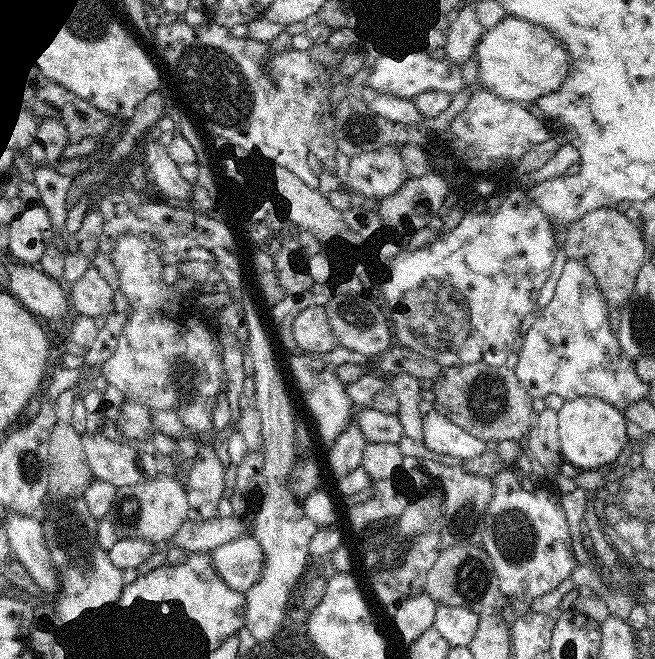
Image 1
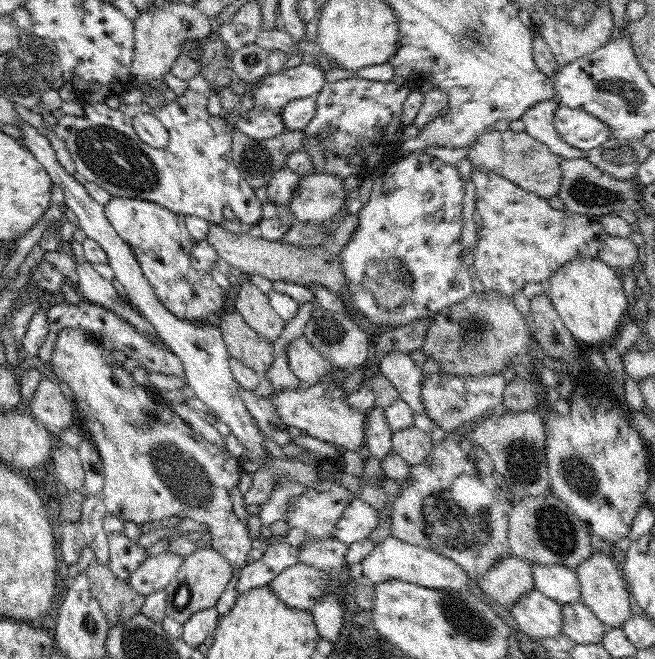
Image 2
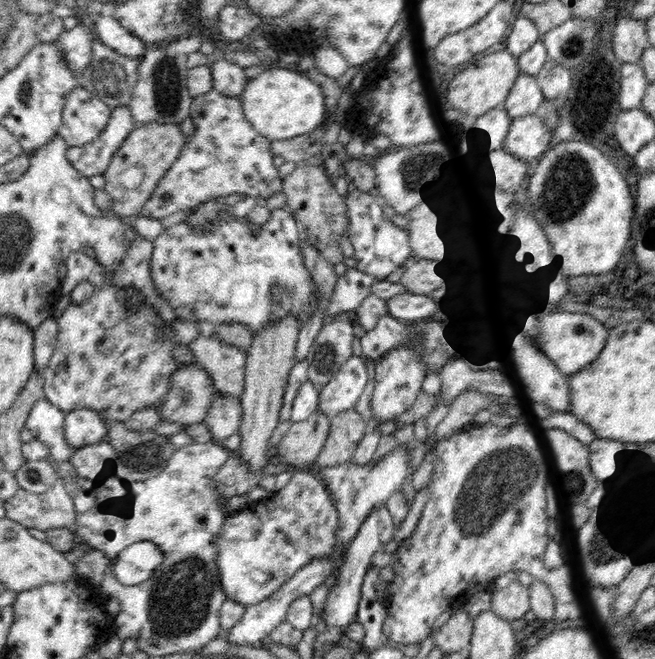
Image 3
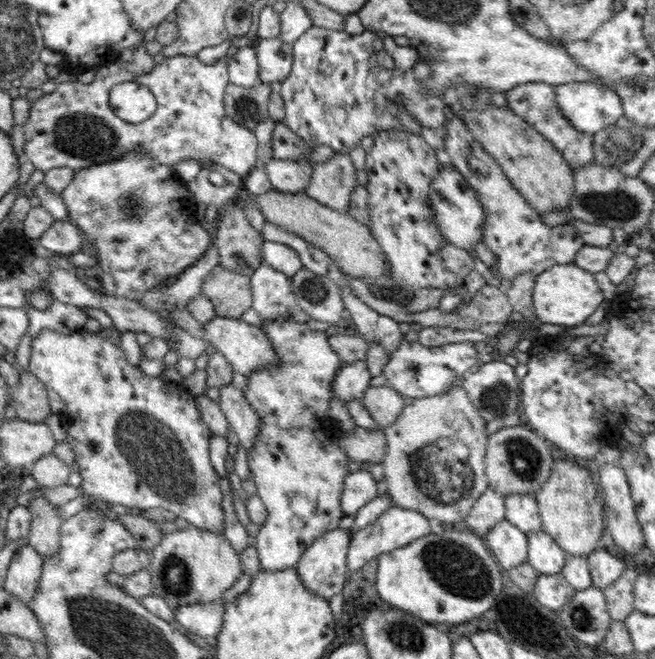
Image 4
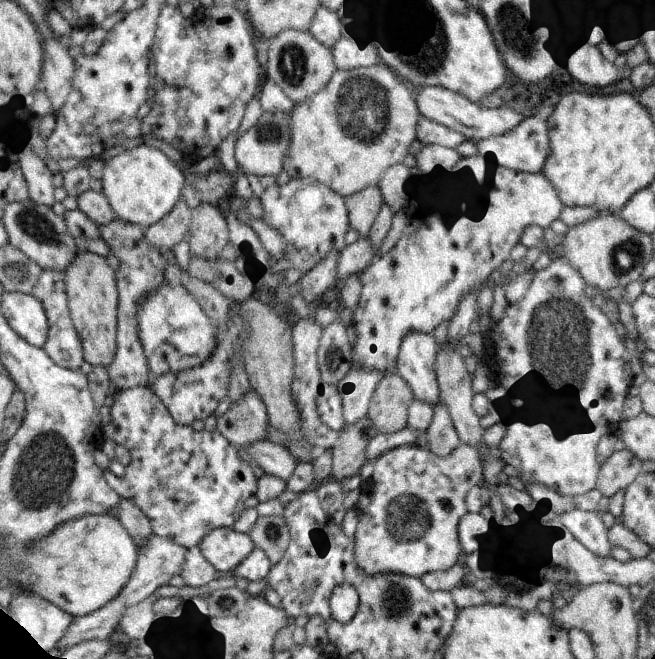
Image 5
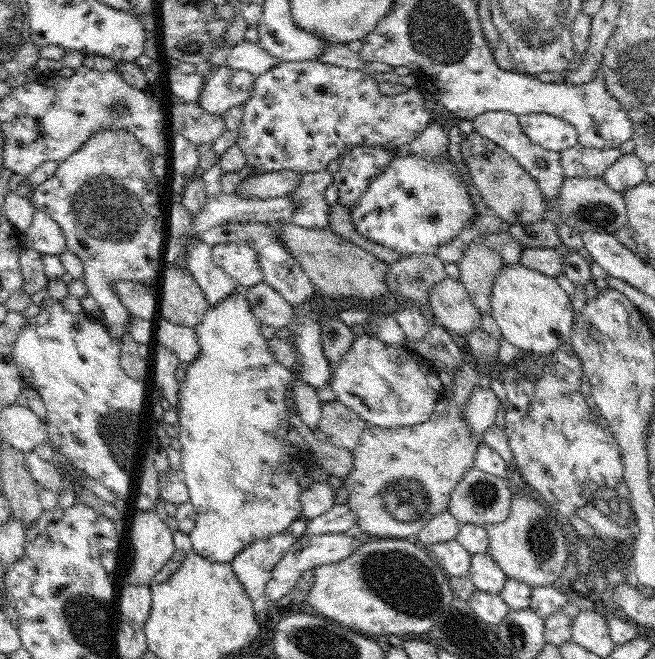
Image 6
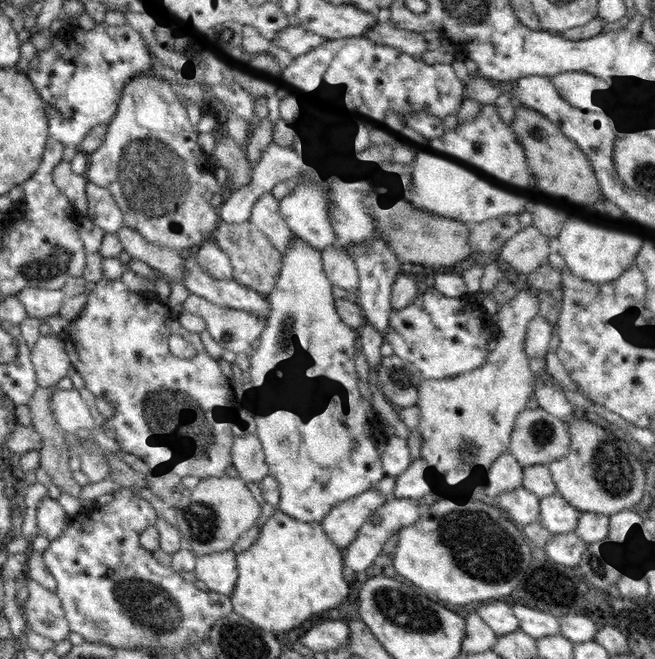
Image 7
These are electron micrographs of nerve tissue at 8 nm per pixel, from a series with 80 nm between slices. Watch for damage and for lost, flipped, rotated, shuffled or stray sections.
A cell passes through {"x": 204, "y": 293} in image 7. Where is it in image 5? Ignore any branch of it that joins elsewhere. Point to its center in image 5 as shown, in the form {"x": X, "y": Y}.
{"x": 416, "y": 353}

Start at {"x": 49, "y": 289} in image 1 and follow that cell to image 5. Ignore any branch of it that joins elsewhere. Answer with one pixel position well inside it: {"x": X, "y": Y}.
{"x": 649, "y": 437}

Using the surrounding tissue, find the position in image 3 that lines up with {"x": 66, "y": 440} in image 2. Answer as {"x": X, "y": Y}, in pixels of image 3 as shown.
{"x": 485, "y": 610}

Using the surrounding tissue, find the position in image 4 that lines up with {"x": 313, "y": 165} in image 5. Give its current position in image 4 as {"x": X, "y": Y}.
{"x": 450, "y": 402}

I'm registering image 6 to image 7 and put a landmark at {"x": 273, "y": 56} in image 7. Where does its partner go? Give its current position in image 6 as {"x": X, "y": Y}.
{"x": 238, "y": 73}

